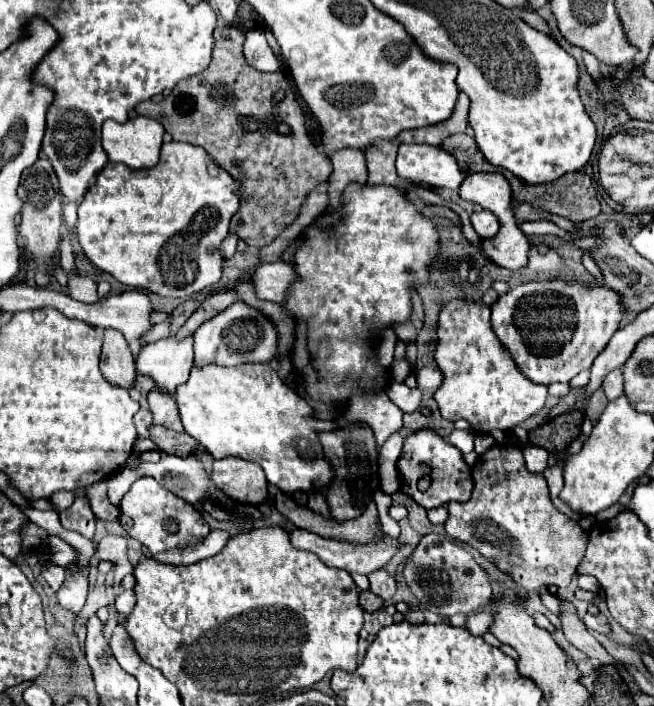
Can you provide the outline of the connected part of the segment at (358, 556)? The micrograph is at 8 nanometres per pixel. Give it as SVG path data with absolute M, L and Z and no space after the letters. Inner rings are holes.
M298 528L290 532L290 542L296 548L302 548L302 550L318 554L328 566L342 568L346 572L360 572L360 574L370 574L370 572L374 572L378 568L384 568L402 548L402 542L398 538L388 536L388 534L382 534L378 540L368 542L368 544L350 544L350 542L340 542L340 540L324 540L324 538L316 536L316 534L312 534L312 532L298 530Z

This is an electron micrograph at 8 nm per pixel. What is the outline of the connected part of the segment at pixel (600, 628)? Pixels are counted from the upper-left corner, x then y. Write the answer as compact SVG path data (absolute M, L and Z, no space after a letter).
M586 614L586 616L584 616L584 624L586 624L588 630L596 630L596 632L606 634L606 636L610 634L610 624L608 624L608 620L606 620L604 614L598 614L598 616Z

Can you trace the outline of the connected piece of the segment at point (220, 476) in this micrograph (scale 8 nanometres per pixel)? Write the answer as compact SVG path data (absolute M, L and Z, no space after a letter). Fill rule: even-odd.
M240 458L214 460L212 480L236 502L260 506L268 498L264 470L254 462L244 462Z

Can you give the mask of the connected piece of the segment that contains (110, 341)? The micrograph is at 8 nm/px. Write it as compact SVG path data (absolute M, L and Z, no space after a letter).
M104 330L104 346L100 356L102 376L112 384L130 390L136 382L134 356L124 342L124 336L116 330Z

